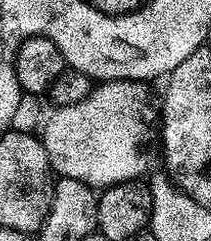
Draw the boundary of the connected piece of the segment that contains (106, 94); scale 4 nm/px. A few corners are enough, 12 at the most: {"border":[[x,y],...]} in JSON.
{"border":[[104,82],[46,121],[54,172],[94,189],[148,176],[148,82]]}

